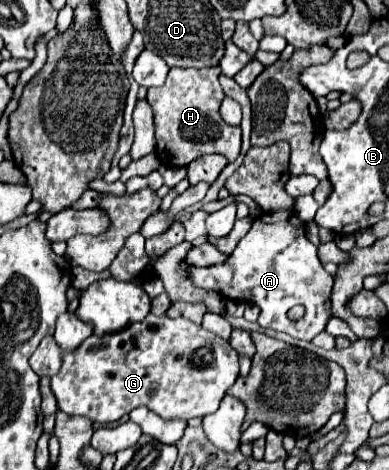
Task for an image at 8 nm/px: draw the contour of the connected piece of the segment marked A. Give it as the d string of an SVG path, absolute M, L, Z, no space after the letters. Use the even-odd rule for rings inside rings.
M280 209L254 219L252 229L222 265L200 269L188 267L186 263L180 265L190 273L194 285L206 291L216 291L224 299L256 303L260 307L258 325L264 329L274 329L288 333L294 339L312 341L324 331L328 319L332 317L326 309L326 301L332 295L334 277L326 273L318 261L317 246L306 239L304 223L298 219L294 209ZM294 305L302 305L306 309L300 321L290 321L286 317L286 311Z

